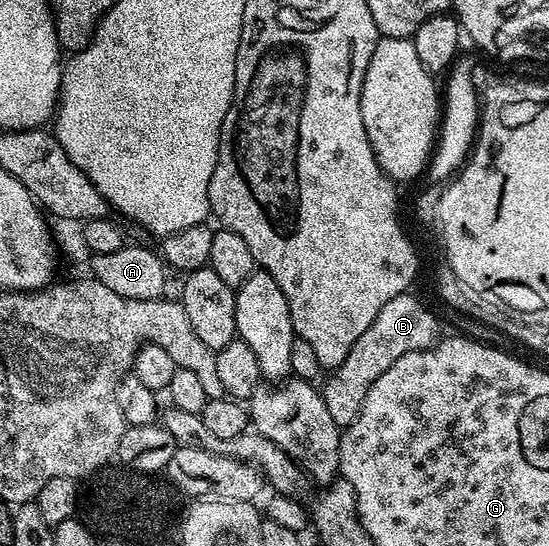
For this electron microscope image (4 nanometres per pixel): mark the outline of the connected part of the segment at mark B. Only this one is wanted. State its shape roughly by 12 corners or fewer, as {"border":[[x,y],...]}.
{"border":[[407,292],[380,308],[320,393],[339,428],[375,380],[438,341],[439,319]]}

